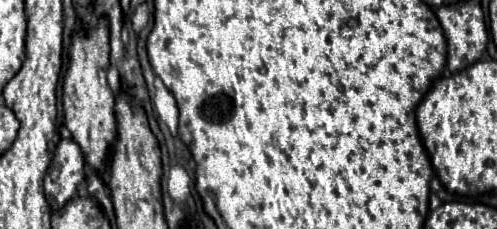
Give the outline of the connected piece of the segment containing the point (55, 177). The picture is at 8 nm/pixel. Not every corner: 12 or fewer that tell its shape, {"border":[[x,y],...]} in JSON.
{"border":[[72,138],[60,140],[44,178],[54,210],[76,194],[86,160]]}

